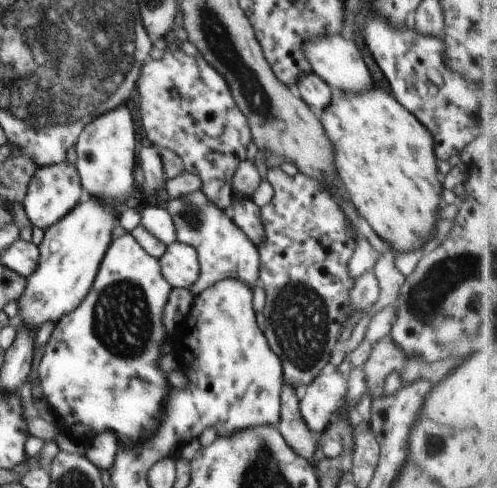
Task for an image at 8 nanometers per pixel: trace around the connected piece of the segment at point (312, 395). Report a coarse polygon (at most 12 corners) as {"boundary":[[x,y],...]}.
{"boundary":[[321,374],[300,399],[312,434],[322,432],[345,402],[347,376]]}

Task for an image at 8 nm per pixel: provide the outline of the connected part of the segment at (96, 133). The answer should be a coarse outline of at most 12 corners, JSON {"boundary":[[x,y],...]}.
{"boundary":[[125,104],[84,126],[82,188],[102,202],[134,192],[136,134]]}

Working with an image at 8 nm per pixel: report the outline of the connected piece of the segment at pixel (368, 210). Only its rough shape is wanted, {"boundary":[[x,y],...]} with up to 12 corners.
{"boundary":[[392,94],[319,119],[346,198],[395,254],[450,198],[430,131]]}

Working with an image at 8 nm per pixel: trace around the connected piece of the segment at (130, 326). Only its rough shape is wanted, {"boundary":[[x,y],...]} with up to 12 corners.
{"boundary":[[132,233],[38,364],[57,427],[159,430],[173,289]]}

